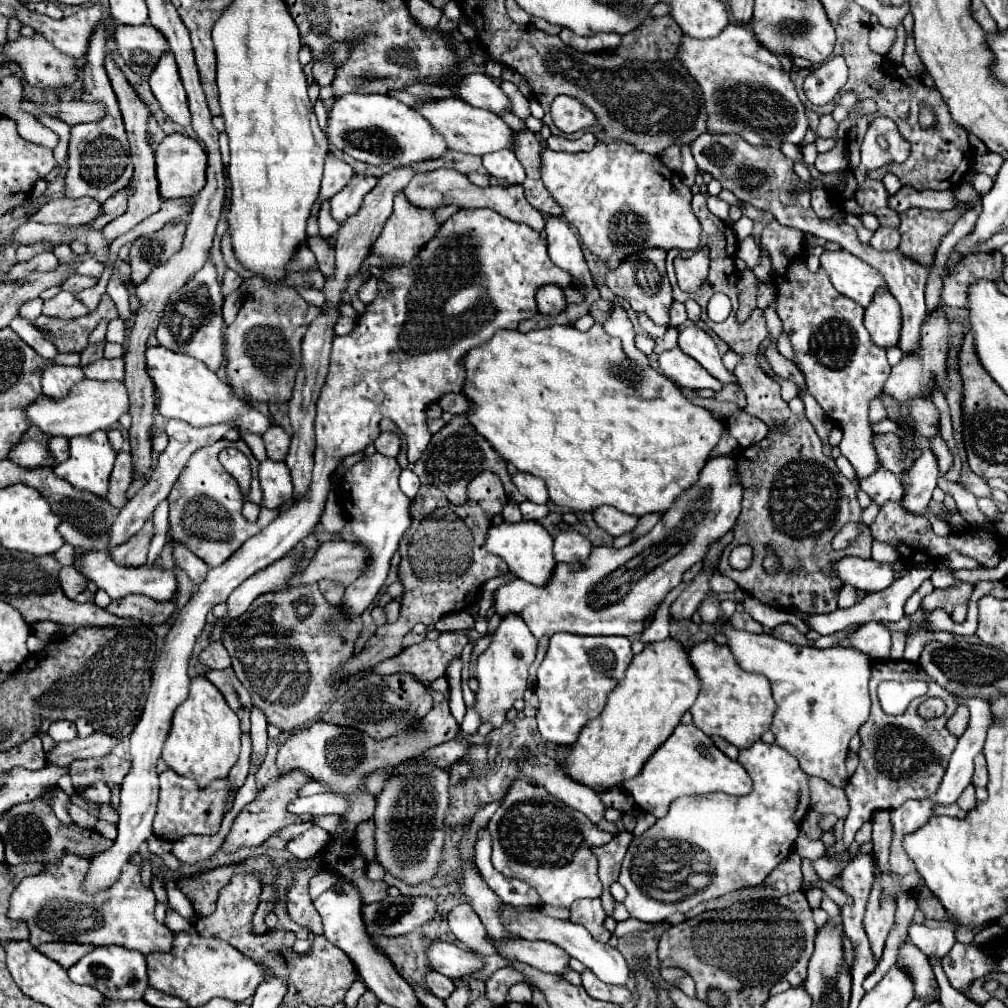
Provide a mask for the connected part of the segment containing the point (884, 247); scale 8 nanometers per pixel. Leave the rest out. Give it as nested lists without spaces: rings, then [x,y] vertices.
[[[878,229],[870,239],[870,247],[876,251],[894,251],[900,243],[900,233],[896,229]]]

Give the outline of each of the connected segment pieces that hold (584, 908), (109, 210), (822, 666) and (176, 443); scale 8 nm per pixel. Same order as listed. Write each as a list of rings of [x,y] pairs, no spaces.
[[[580,899],[580,901],[572,903],[572,907],[570,907],[570,919],[572,919],[572,923],[584,925],[588,931],[598,931],[598,935],[592,936],[602,943],[607,943],[610,935],[612,935],[604,927],[606,911],[604,911],[600,899]]]
[[[122,187],[122,191],[116,191],[116,195],[112,195],[112,199],[104,201],[102,203],[102,211],[104,215],[100,219],[96,219],[94,223],[90,223],[94,229],[102,229],[108,221],[116,219],[118,215],[122,215],[126,211],[126,205],[128,203],[128,187]]]
[[[714,593],[700,601],[698,615],[702,621],[714,623],[728,639],[728,647],[736,663],[746,673],[762,673],[768,677],[774,701],[778,705],[770,727],[776,737],[774,743],[794,755],[808,775],[822,777],[824,781],[844,789],[848,783],[848,773],[844,767],[848,743],[870,715],[870,657],[856,649],[800,647],[774,639],[774,635],[768,633],[758,635],[738,631],[728,619],[720,619],[720,601]]]
[[[180,419],[168,421],[168,425],[166,425],[166,435],[168,435],[170,443],[168,443],[168,447],[164,449],[164,453],[160,453],[158,463],[156,463],[156,469],[152,471],[148,483],[122,507],[122,511],[120,511],[118,519],[116,519],[116,523],[114,523],[112,529],[110,529],[110,547],[116,547],[116,545],[124,543],[124,541],[128,541],[134,533],[138,533],[138,531],[142,529],[144,521],[148,521],[148,519],[152,517],[152,513],[154,513],[154,509],[158,507],[158,503],[162,503],[162,501],[168,497],[168,493],[170,493],[170,489],[172,489],[172,485],[174,485],[174,481],[178,479],[180,471],[182,471],[184,465],[188,463],[190,455],[192,455],[196,449],[206,447],[206,445],[210,445],[210,443],[222,439],[224,433],[230,431],[230,429],[236,429],[236,423],[220,423],[220,425],[212,425],[212,427],[192,427],[192,425],[188,425],[188,423],[180,421]]]

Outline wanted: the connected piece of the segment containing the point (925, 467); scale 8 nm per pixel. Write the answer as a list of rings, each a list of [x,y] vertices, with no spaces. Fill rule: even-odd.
[[[924,449],[922,455],[914,461],[914,465],[902,473],[904,499],[902,507],[912,511],[912,515],[924,515],[926,505],[932,497],[932,491],[938,481],[938,465],[932,451]]]

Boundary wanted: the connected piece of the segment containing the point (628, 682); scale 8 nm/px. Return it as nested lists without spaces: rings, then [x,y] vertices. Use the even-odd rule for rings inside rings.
[[[666,637],[664,641],[646,643],[644,651],[634,655],[622,683],[610,693],[608,703],[600,713],[600,717],[590,721],[582,729],[576,745],[572,745],[572,751],[566,759],[568,763],[566,773],[584,785],[590,785],[594,791],[604,791],[608,787],[620,785],[624,779],[636,777],[644,761],[656,751],[656,747],[660,747],[672,735],[672,731],[680,723],[680,717],[696,701],[698,691],[700,691],[700,679],[696,679],[696,671],[692,663],[688,663],[688,651],[678,639]]]

